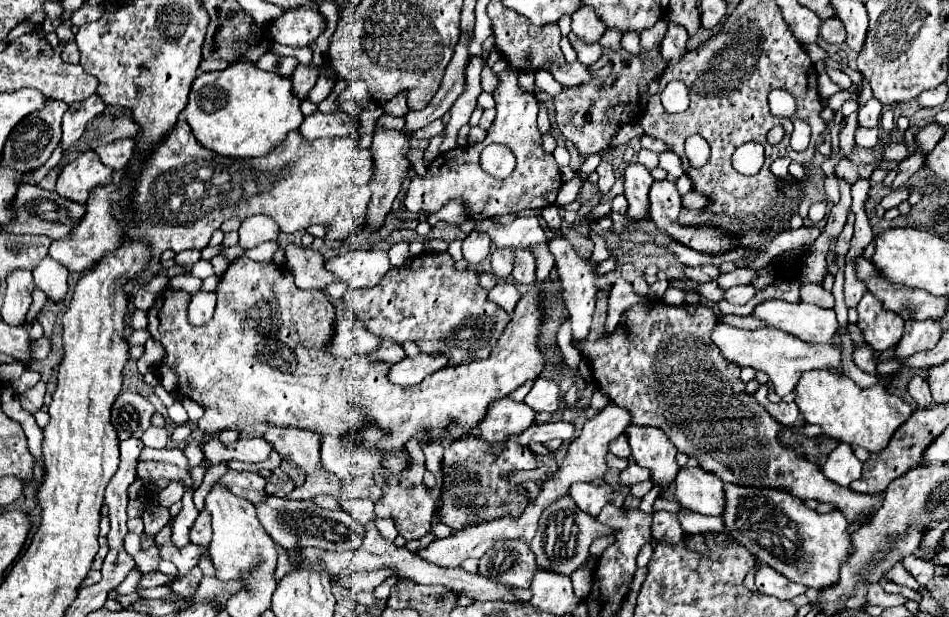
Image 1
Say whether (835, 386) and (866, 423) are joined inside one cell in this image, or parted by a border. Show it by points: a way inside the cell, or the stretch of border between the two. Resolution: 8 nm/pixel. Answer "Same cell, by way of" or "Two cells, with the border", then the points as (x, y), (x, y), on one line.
Same cell, by way of (846, 393), (867, 420)

